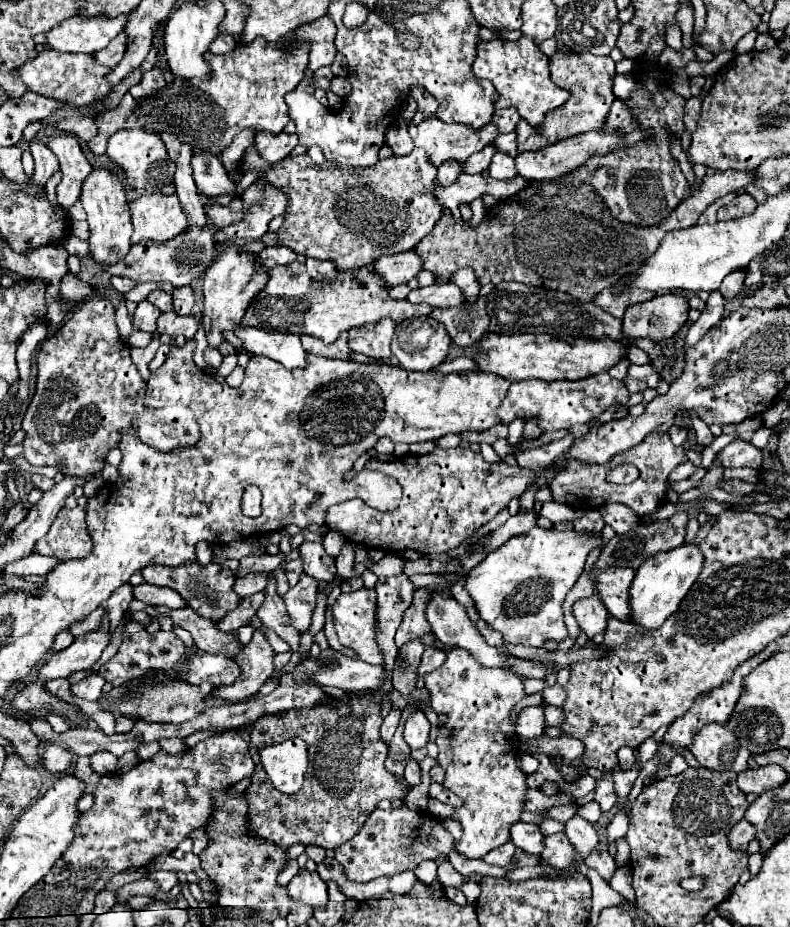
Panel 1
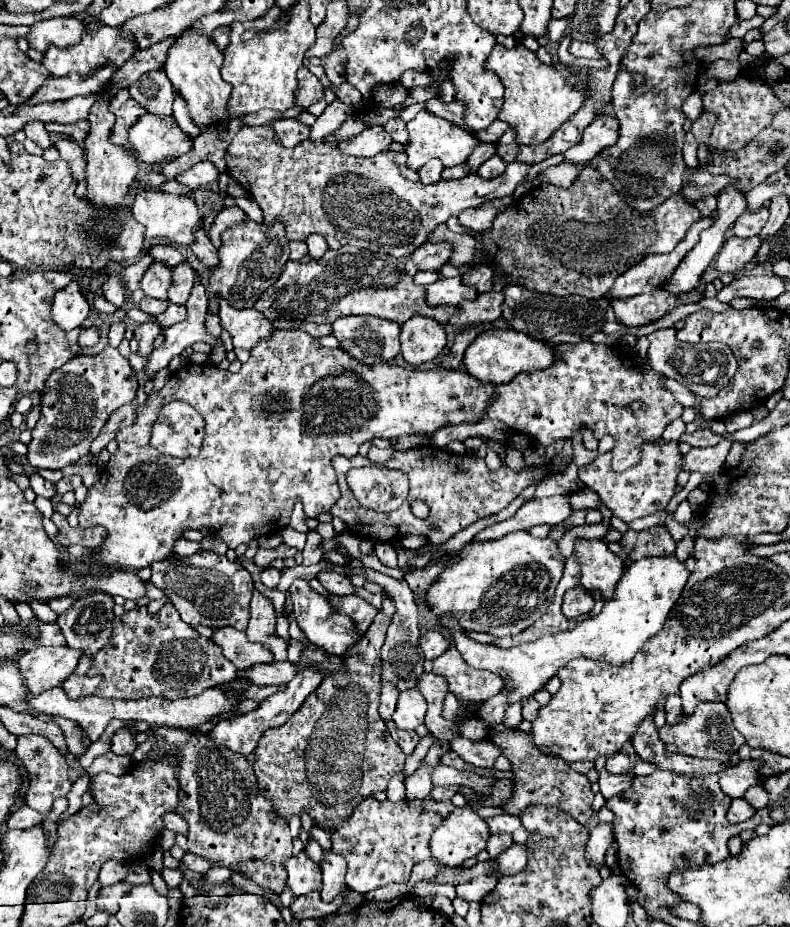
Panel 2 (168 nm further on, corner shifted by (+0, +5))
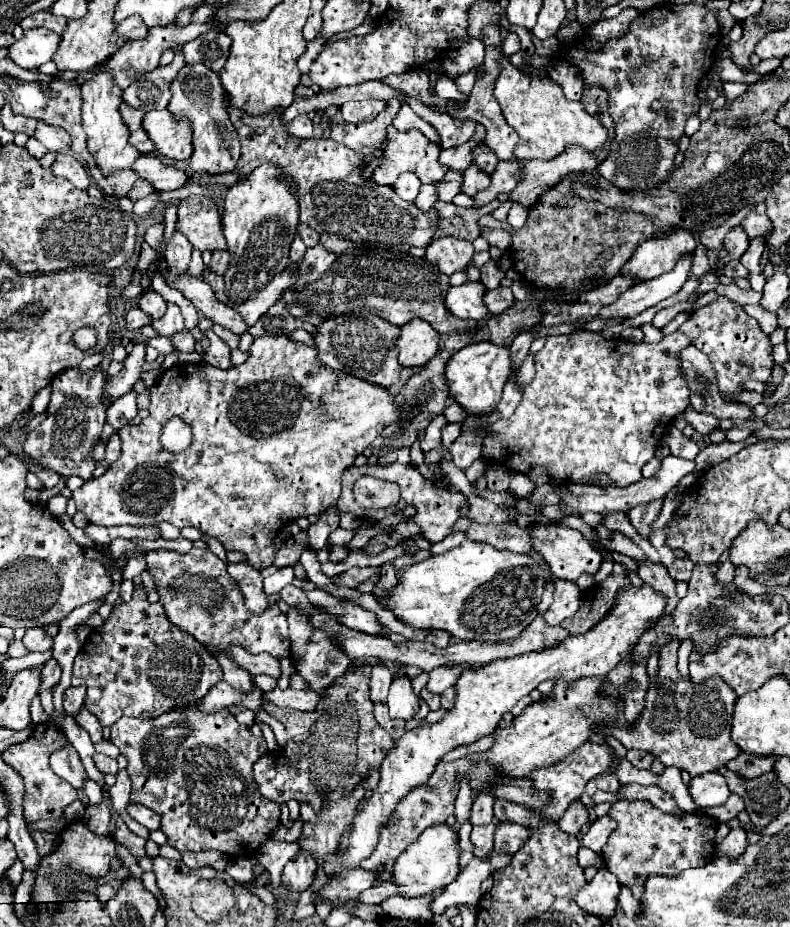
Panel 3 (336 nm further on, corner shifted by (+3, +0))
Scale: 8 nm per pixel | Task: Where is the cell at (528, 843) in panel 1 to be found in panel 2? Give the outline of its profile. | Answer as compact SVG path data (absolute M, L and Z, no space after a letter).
M509 813L499 815L499 817L491 817L491 819L487 819L487 823L489 823L491 833L511 833L513 835L519 827L523 827L521 819L515 815L509 815Z

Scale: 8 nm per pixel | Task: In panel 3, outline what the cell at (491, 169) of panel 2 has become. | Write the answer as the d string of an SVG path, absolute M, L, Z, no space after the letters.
M468 166L468 170L464 170L462 174L462 186L460 192L466 196L474 196L482 190L486 190L490 186L490 176L482 174L482 170L478 170L476 166Z

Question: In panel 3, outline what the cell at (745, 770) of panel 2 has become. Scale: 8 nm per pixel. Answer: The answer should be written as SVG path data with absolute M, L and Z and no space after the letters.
M708 772L690 778L688 794L698 808L710 808L710 806L722 806L728 800L730 790L722 774Z

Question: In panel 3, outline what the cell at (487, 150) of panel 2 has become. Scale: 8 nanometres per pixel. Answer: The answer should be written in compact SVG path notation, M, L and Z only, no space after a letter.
M448 172L438 184L438 200L446 200L446 202L452 202L452 198L460 192L460 178L462 178L462 172Z

